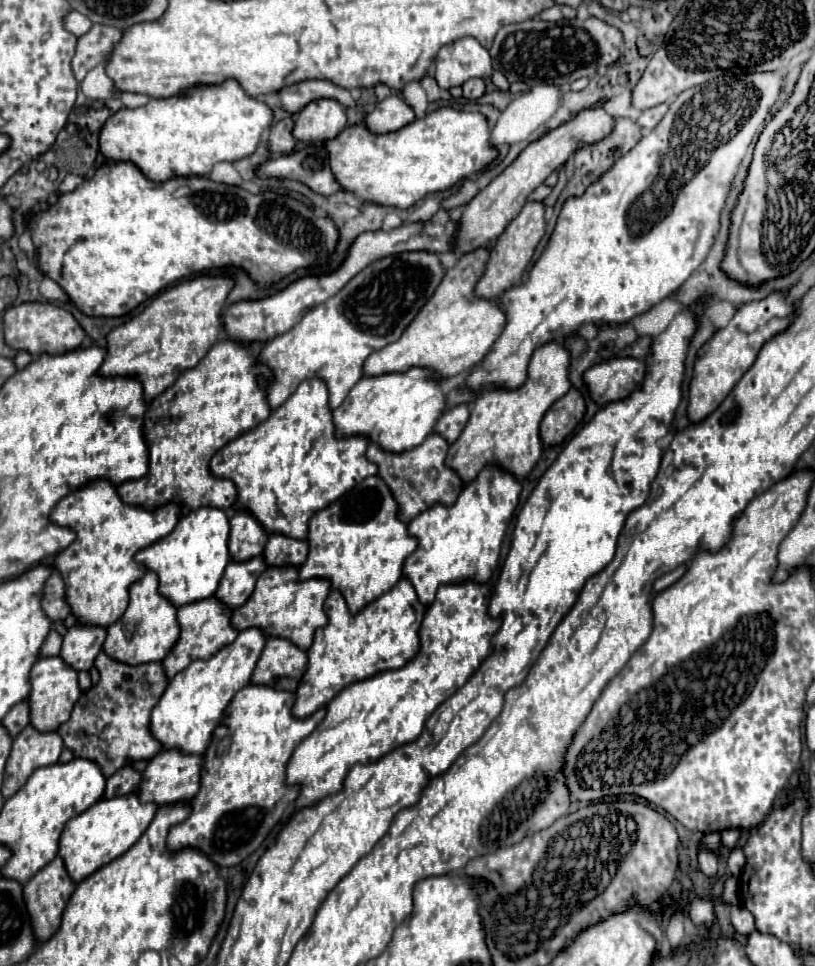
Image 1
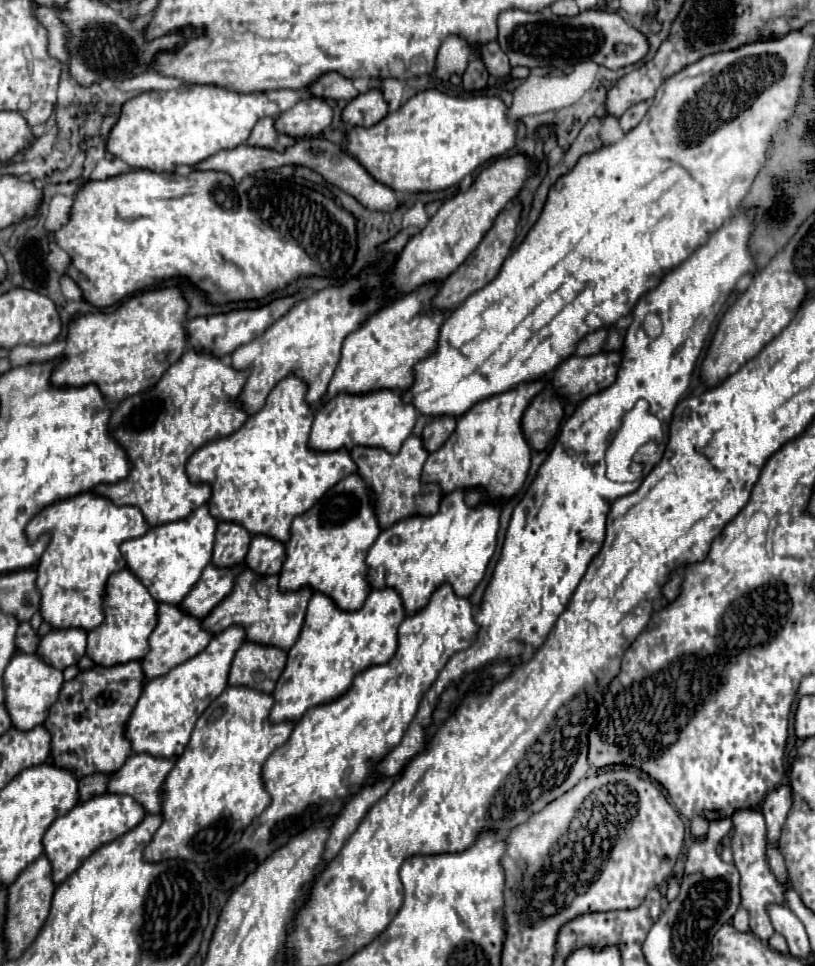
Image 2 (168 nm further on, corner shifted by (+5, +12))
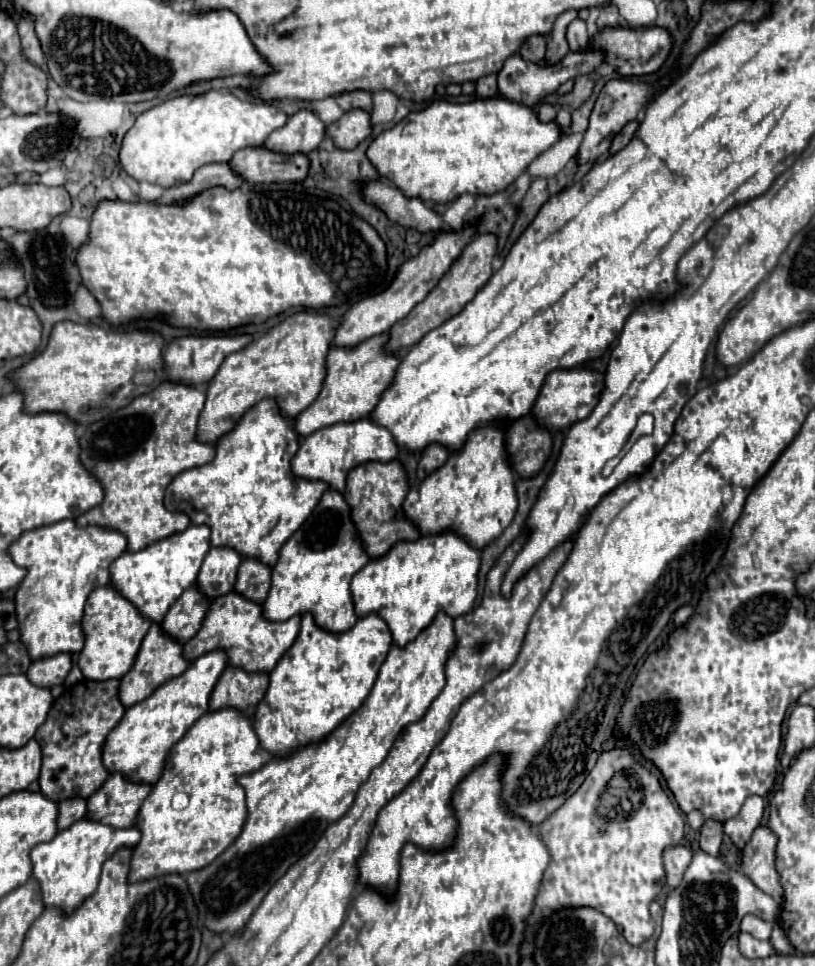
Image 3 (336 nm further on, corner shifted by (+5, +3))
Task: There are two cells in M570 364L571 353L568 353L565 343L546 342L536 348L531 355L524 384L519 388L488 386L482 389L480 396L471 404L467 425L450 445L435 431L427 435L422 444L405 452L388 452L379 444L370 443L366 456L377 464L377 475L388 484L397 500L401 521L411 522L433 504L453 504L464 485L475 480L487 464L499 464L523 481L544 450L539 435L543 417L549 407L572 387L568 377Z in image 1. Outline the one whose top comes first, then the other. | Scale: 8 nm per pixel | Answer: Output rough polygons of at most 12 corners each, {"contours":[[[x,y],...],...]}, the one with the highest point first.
{"contours":[[[565,343],[531,355],[519,388],[486,387],[445,464],[464,485],[487,464],[519,481],[549,407],[572,383]],[[433,431],[405,452],[370,443],[366,456],[411,522],[455,502],[464,484]]]}

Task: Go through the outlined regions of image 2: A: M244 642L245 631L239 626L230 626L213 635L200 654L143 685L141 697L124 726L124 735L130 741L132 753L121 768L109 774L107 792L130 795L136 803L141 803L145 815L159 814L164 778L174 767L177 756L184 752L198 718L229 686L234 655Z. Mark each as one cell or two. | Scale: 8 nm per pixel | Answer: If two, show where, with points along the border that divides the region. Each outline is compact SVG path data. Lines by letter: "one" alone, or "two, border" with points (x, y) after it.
A: two, border (132, 753), (147, 753), (155, 757), (172, 757), (174, 759)

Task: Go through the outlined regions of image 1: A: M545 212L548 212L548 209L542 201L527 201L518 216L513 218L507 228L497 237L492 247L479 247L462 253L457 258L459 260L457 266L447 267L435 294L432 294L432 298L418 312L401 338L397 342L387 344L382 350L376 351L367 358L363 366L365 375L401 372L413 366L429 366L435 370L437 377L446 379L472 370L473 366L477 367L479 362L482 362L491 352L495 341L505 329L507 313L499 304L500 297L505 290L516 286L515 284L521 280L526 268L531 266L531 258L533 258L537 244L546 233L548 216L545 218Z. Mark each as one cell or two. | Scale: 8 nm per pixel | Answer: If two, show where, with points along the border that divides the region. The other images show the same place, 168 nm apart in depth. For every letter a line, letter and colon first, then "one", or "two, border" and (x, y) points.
A: two, border (492, 247), (483, 274), (476, 283), (474, 291), (480, 297), (499, 297)

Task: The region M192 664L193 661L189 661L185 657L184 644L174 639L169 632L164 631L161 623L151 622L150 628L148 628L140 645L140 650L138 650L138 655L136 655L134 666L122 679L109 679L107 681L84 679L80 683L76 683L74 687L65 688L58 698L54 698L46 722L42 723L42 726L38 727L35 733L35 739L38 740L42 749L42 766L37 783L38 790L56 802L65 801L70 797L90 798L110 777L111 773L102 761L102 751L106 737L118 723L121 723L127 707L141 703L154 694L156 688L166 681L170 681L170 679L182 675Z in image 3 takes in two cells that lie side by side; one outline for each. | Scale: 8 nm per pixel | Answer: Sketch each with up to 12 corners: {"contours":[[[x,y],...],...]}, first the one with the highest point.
{"contours":[[[151,622],[121,679],[132,707],[192,664],[184,644]],[[121,679],[54,698],[35,739],[37,788],[90,798],[110,777],[106,737],[127,707]]]}

